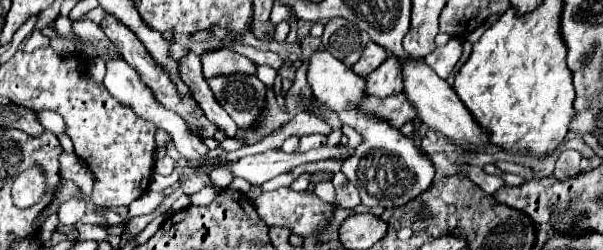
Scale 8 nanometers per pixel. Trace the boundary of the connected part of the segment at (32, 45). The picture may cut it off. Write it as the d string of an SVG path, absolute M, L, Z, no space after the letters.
M34 30L24 46L24 51L32 52L39 48L47 48L49 44L49 38L45 37L40 30Z

